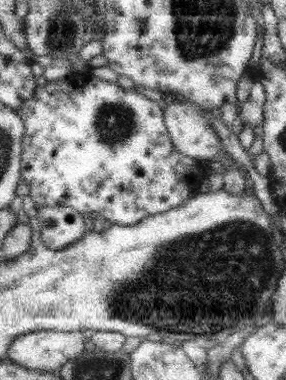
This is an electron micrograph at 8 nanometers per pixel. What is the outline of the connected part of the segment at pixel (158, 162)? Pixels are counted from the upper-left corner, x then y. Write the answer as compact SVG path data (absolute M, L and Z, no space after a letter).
M84 72L81 75L72 75L71 78L58 80L55 82L47 82L36 88L35 94L25 101L17 112L21 114L25 121L26 133L23 141L22 161L24 167L22 177L30 184L31 190L29 195L34 197L34 202L38 208L70 206L74 210L82 214L99 213L100 216L109 220L112 224L120 225L136 225L145 217L158 215L169 212L170 209L178 208L192 199L192 191L198 189L200 181L206 177L205 171L208 160L194 159L180 153L171 140L169 129L165 124L165 108L162 109L156 101L148 99L140 94L140 89L134 88L130 90L122 89L117 82L110 82L94 77L94 75Z

